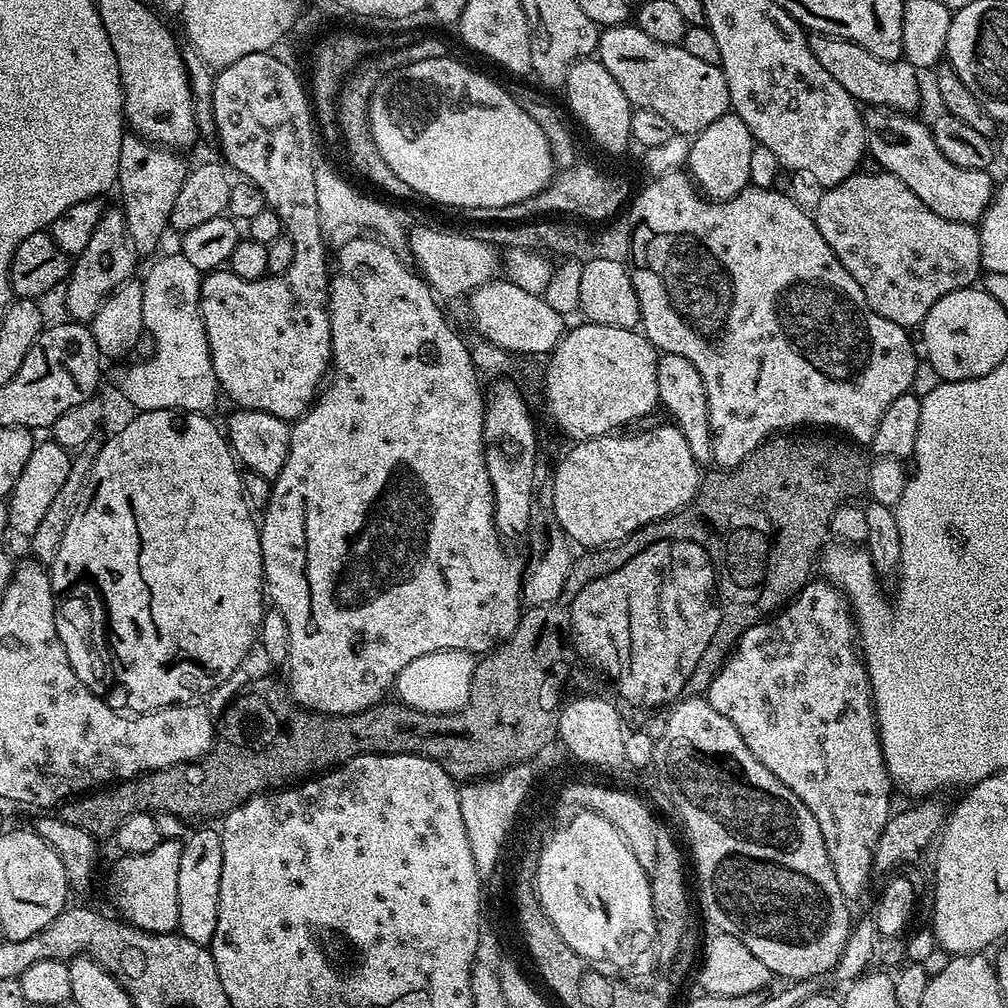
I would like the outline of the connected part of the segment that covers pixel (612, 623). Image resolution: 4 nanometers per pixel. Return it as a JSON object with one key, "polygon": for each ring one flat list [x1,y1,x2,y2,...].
{"polygon":[[656,544,656,548,648,548,644,556,636,556,636,560,628,564,628,568,620,568,616,576,608,576,608,572,601,572,599,577,592,576,592,584,576,593,569,616,575,620,580,652,606,669,607,677,612,680,617,694,626,703,633,704,636,708,648,708,647,710,663,709,668,706,668,696,676,696,676,692,680,692,684,676,688,676,688,672,692,673,692,664,697,664,696,656,705,651,704,644,708,646,708,636,712,636,712,628,716,628,716,608,712,608,712,572,708,572,708,560,704,560,704,552,700,552,700,548,692,548,692,544]]}

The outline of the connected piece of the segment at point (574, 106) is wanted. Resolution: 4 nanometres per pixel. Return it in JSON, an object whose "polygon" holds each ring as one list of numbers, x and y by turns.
{"polygon":[[585,58,572,65,568,72,568,108,576,115,576,120,588,131,588,136,604,152,620,156,632,144,630,118,633,106,622,94,622,86,610,78,610,74,596,58]]}

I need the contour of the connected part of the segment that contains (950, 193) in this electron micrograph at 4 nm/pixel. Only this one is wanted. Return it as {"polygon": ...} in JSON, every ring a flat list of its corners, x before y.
{"polygon":[[873,107,863,113,864,128,868,131,868,152,879,167,892,176,902,178,934,214,950,218,954,222,975,225,983,217,994,195,992,172,979,168,970,170,954,166,932,137,931,127,912,114,893,112,887,108]]}

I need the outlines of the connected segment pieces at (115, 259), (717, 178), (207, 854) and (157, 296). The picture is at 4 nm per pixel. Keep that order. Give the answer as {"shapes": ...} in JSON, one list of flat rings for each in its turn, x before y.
{"shapes":[[[105,207,104,217,94,228,94,234,90,237,86,250,82,250,82,254,75,257,72,270,62,288,64,304,72,315,69,317,76,322,92,321,105,300,109,299,116,289,133,279,131,276,136,268,136,260,138,261,138,253,132,248,128,237,123,211,119,207]],[[726,114,706,130,695,133,688,145,687,171,697,189,710,200,733,200,741,190,749,187,750,150,754,141,746,122,734,114]],[[215,827,200,828,192,837,190,836,183,841,178,862,178,932,179,935,190,938,190,942,208,946,211,945,214,930,218,926,222,838]],[[182,254,164,256,161,260,151,261,152,269,144,276,144,289,139,289,138,299,142,302,142,318,146,331,156,343,156,353,143,362,132,362,129,368,120,368,116,372,116,388,133,404,133,409,141,412,170,408,177,413,203,412,216,404,218,385,210,346,206,338,206,326,200,313,200,282,202,273,191,262,186,262]]]}

